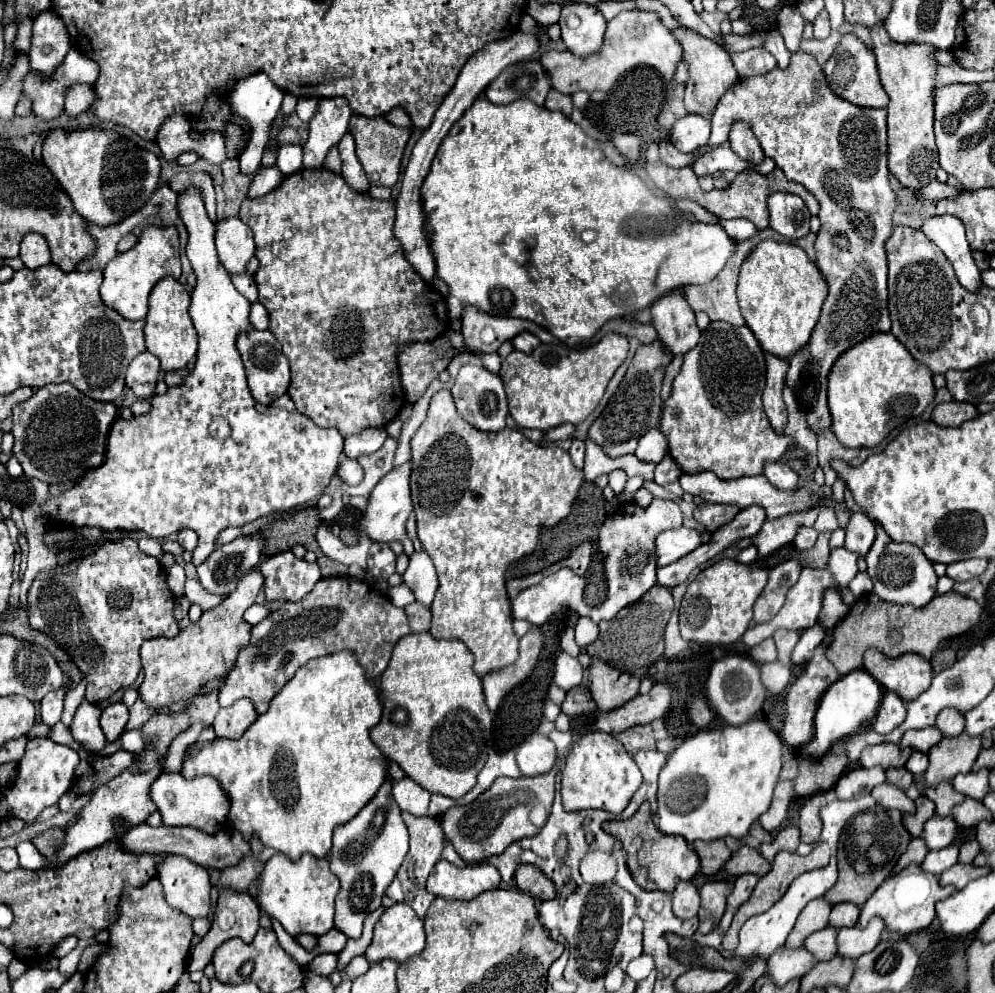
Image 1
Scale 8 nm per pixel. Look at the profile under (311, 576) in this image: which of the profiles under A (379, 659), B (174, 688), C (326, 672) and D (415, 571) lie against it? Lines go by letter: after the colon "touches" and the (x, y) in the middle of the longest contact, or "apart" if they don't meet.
A: touches (306, 594)
B: touches (262, 575)
C: apart
D: apart

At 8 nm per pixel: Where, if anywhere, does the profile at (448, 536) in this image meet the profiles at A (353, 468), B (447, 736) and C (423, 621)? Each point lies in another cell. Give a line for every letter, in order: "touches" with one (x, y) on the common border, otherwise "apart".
A: apart
B: touches (465, 646)
C: touches (430, 619)

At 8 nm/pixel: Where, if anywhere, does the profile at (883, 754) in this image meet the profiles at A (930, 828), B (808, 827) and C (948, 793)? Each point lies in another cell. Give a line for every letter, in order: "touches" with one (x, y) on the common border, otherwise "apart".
A: apart
B: apart
C: apart

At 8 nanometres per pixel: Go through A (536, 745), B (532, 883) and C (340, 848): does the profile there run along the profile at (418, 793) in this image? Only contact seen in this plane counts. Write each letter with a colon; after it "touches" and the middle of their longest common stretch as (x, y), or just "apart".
A: apart
B: apart
C: touches (393, 798)

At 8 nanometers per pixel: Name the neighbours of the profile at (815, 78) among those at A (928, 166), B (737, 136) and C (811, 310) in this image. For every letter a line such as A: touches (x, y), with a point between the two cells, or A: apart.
A: touches (887, 142)
B: touches (753, 134)
C: touches (823, 299)

